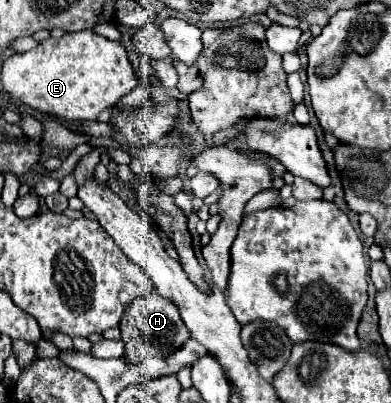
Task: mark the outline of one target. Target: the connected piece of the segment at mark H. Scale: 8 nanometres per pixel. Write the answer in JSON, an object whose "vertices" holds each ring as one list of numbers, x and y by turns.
{"vertices":[[158,294,136,298,134,304,130,304,130,308,126,308,122,316,120,332,122,332,122,342,126,346,124,356,132,364,138,364,154,356,166,358,170,356,170,352,176,352,190,338,190,332,178,314,178,306,168,300,162,300]]}

